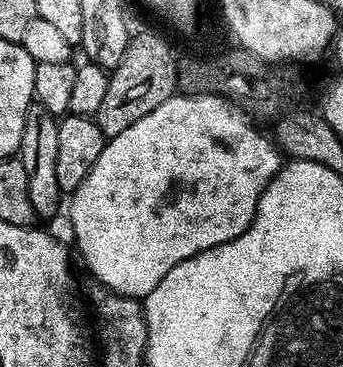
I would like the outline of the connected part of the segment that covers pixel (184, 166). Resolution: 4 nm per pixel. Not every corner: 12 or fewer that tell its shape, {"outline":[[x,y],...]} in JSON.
{"outline":[[221,94],[108,137],[69,224],[106,289],[251,226],[282,153]]}

